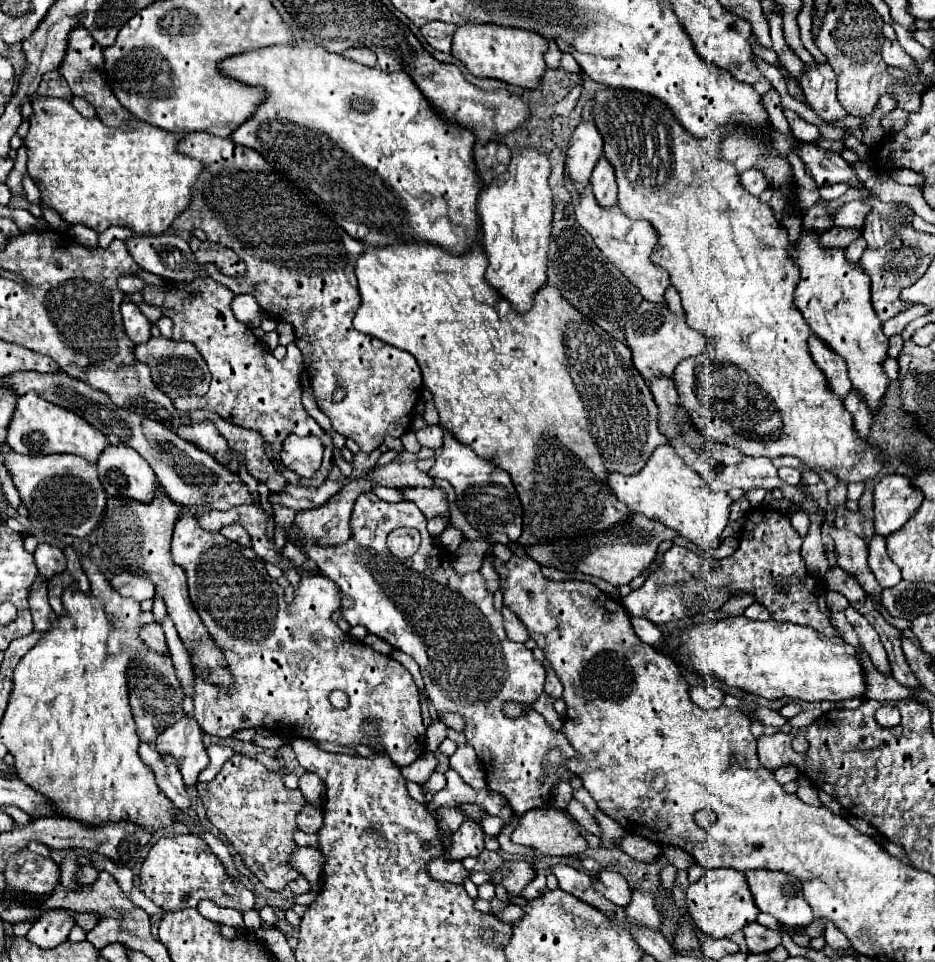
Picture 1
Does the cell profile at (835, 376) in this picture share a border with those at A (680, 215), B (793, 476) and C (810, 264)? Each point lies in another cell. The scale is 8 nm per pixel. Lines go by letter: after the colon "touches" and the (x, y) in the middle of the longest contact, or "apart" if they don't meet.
A: touches (821, 371)
B: apart
C: touches (835, 353)

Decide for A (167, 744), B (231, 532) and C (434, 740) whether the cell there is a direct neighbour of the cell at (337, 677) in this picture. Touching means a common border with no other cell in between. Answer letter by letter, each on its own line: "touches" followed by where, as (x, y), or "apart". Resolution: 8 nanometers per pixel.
A: touches (198, 725)
B: touches (233, 541)
C: touches (426, 738)

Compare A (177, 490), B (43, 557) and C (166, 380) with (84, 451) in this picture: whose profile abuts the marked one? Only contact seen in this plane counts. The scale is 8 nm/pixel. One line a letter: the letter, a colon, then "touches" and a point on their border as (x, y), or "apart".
A: touches (69, 410)
B: apart
C: apart

